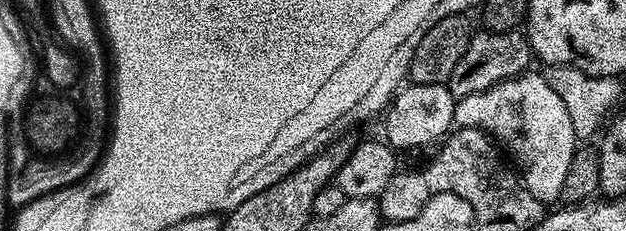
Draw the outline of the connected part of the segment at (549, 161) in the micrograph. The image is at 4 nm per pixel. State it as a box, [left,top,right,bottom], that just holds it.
[455,73,578,201]

